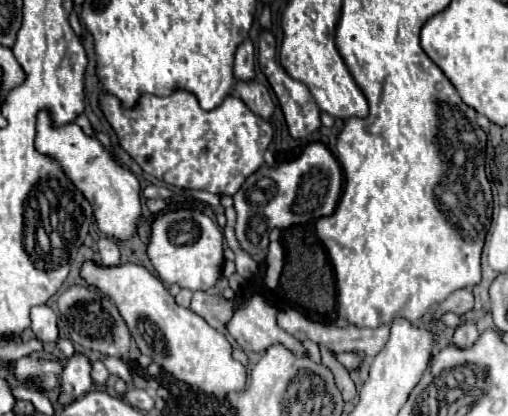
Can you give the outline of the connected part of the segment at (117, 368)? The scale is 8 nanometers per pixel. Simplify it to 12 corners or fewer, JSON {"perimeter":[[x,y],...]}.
{"perimeter":[[103,356],[111,374],[131,384],[131,368],[123,360]]}

